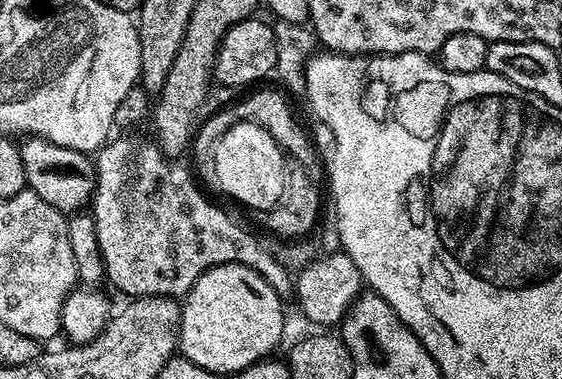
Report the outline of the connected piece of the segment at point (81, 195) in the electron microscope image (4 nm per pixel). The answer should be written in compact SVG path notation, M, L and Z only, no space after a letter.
M27 137L18 144L21 165L25 169L27 187L41 201L49 201L53 209L64 213L79 213L92 202L95 193L95 181L91 174L93 163L82 151L74 151L65 145L57 145L48 139Z

